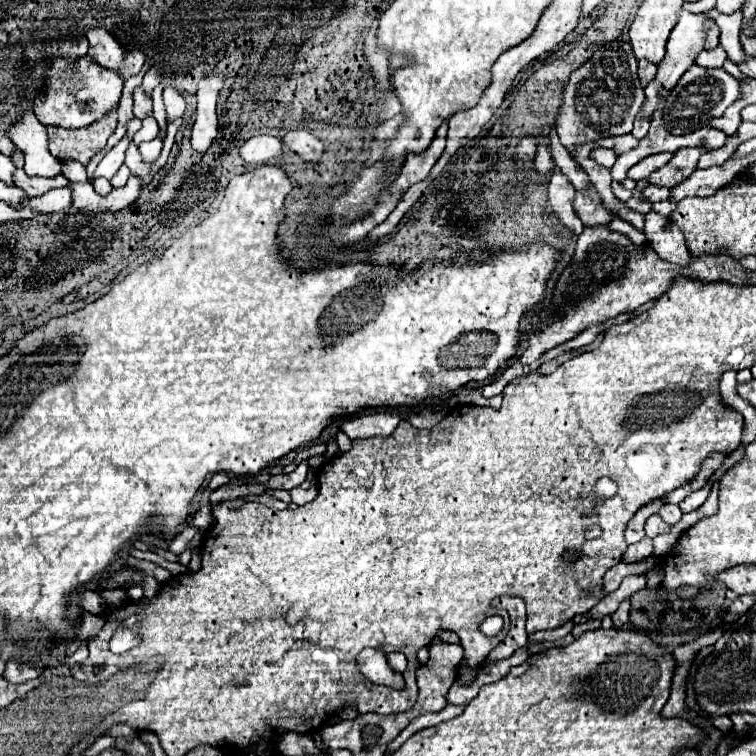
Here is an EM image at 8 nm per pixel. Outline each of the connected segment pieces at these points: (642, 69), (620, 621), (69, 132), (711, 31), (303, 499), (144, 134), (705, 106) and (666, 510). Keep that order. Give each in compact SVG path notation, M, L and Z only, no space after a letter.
M639 60L639 76L643 78L643 88L647 86L647 78L651 78L651 76L655 76L657 74L657 64L651 64L651 62L647 62L647 60Z
M623 600L619 604L619 608L617 608L617 612L611 616L615 628L623 628L629 622L629 610L631 610L631 602L629 600Z
M117 106L85 128L47 126L49 152L61 162L77 160L83 166L87 166L89 160L107 144L115 128L117 128Z
M715 24L705 26L705 48L715 48L719 44L719 28Z
M305 480L301 486L297 486L297 488L291 490L291 498L299 506L311 502L315 496L317 496L317 484L315 482L309 482L309 480Z
M149 116L149 118L145 118L143 120L143 128L133 136L133 144L141 144L141 142L147 142L147 140L155 140L157 138L157 134L159 134L159 126L157 126L157 122L153 120L153 116Z
M693 64L677 82L677 86L669 92L663 106L663 122L665 130L673 136L683 136L695 132L711 122L711 118L723 116L723 112L737 100L739 84L727 74L723 68L701 68Z
M663 504L657 514L659 514L669 526L675 526L675 524L681 520L681 516L683 516L681 508L677 508L675 504Z

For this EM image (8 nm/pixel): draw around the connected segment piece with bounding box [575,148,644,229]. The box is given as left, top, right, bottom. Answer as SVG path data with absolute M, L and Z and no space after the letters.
M585 148L585 150L581 150L575 158L579 160L579 164L583 166L583 170L589 174L589 178L591 178L591 182L595 184L595 188L597 188L597 192L603 196L603 200L605 200L605 206L609 206L611 210L615 210L617 212L617 216L619 218L625 218L625 220L633 220L633 218L643 218L643 229L644 229L644 216L635 210L631 210L631 208L627 208L615 194L613 194L613 190L611 190L611 170L609 168L605 168L605 166L601 166L601 164L597 164L593 158L591 158L591 152L593 150L589 150L589 148Z

